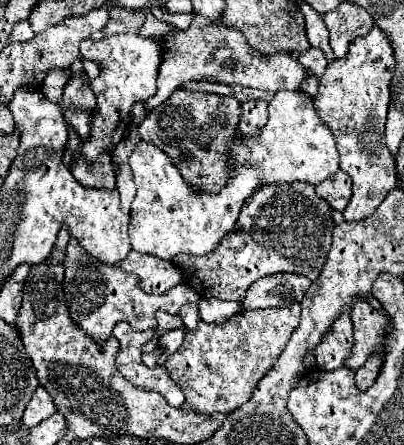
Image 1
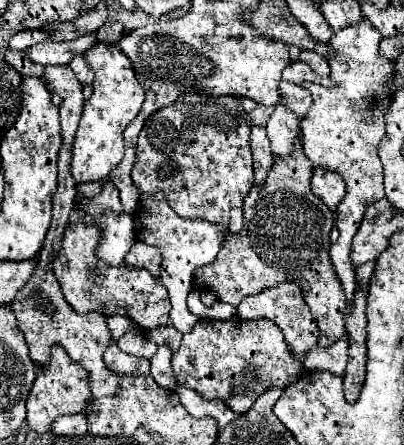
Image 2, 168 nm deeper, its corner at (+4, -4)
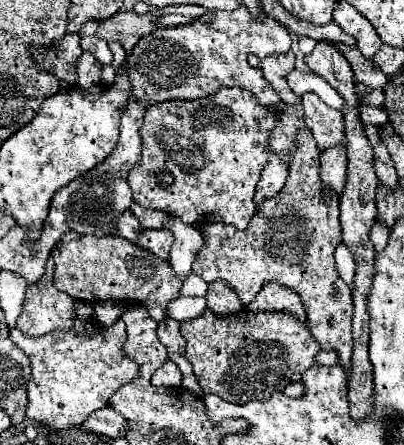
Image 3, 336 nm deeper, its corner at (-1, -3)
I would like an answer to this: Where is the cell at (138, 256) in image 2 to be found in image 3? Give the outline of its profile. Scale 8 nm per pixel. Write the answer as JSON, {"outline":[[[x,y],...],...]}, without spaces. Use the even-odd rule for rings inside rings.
{"outline":[[[146,229],[142,237],[138,239],[138,245],[144,249],[150,249],[154,255],[168,259],[168,251],[174,243],[174,235],[170,229]]]}

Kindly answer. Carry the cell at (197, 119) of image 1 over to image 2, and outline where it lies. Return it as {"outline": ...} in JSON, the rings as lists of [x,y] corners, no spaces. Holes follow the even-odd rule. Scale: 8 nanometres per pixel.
{"outline":[[[183,94],[171,106],[157,110],[145,120],[137,144],[137,162],[133,166],[133,182],[143,196],[163,192],[169,206],[181,218],[203,218],[223,222],[231,232],[243,226],[243,198],[253,186],[253,158],[249,148],[249,116],[241,108],[237,96],[203,96]]]}

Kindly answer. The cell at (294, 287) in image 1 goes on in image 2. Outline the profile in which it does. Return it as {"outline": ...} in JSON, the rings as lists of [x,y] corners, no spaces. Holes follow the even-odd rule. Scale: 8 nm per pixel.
{"outline":[[[283,282],[279,286],[273,286],[273,288],[267,288],[259,294],[253,294],[249,298],[243,298],[241,306],[237,306],[237,312],[241,318],[247,318],[247,320],[257,320],[257,318],[269,318],[273,320],[285,334],[285,342],[289,346],[289,352],[293,354],[293,358],[297,358],[299,364],[305,362],[305,354],[317,346],[317,340],[319,340],[319,328],[309,312],[309,306],[305,306],[305,300],[303,300],[303,294],[301,294],[301,288],[293,282]]]}

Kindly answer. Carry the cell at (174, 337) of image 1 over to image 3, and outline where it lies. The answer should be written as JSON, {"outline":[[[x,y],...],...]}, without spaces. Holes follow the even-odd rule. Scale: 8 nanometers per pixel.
{"outline":[[[168,359],[160,369],[154,371],[152,385],[154,387],[180,387],[180,379],[182,379],[180,369],[174,365],[174,361]]]}

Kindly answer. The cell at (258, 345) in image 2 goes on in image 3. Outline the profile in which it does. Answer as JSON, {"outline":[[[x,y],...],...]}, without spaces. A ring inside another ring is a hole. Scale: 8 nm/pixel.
{"outline":[[[206,309],[202,317],[180,323],[180,333],[186,339],[186,359],[194,365],[194,375],[204,393],[214,393],[230,403],[262,401],[288,383],[300,381],[320,351],[308,325],[282,311],[216,315]]]}

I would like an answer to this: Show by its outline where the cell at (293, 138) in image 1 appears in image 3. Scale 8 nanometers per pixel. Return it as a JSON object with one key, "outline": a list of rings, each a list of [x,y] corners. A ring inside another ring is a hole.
{"outline":[[[172,217],[170,221],[166,221],[164,227],[172,229],[172,233],[174,233],[174,245],[170,251],[170,265],[176,275],[186,277],[192,271],[190,267],[192,267],[198,251],[202,249],[204,239],[202,239],[200,231],[194,229],[194,225],[182,223],[178,217]]]}

